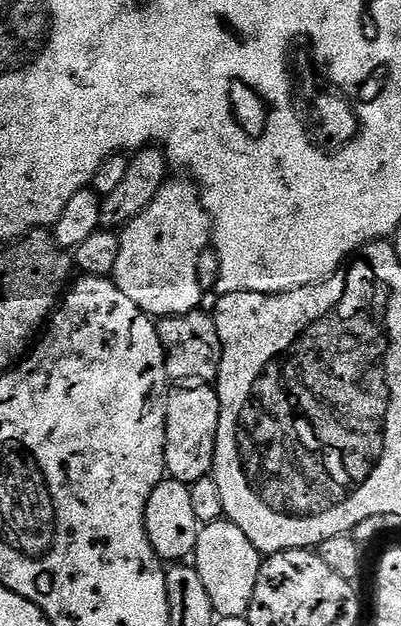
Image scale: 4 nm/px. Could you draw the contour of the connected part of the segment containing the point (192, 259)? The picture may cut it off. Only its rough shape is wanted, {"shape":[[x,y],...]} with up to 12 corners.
{"shape":[[165,181],[124,226],[114,280],[159,319],[201,308],[212,218]]}

